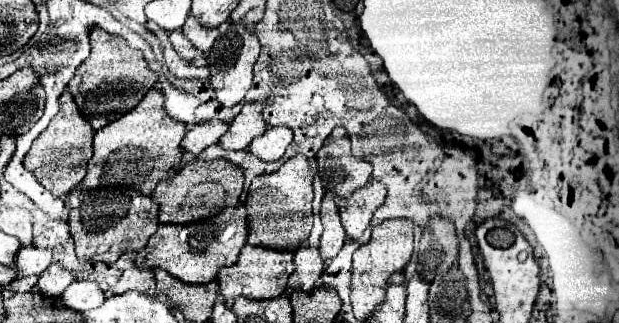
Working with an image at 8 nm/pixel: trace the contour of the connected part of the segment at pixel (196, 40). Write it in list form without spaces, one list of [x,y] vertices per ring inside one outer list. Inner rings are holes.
[[[188,17],[188,19],[186,19],[186,23],[184,23],[184,27],[182,27],[182,33],[184,33],[186,39],[188,39],[194,47],[198,47],[198,51],[202,51],[202,53],[206,53],[206,51],[212,47],[214,39],[218,37],[218,31],[216,31],[216,29],[206,31],[196,17]]]

